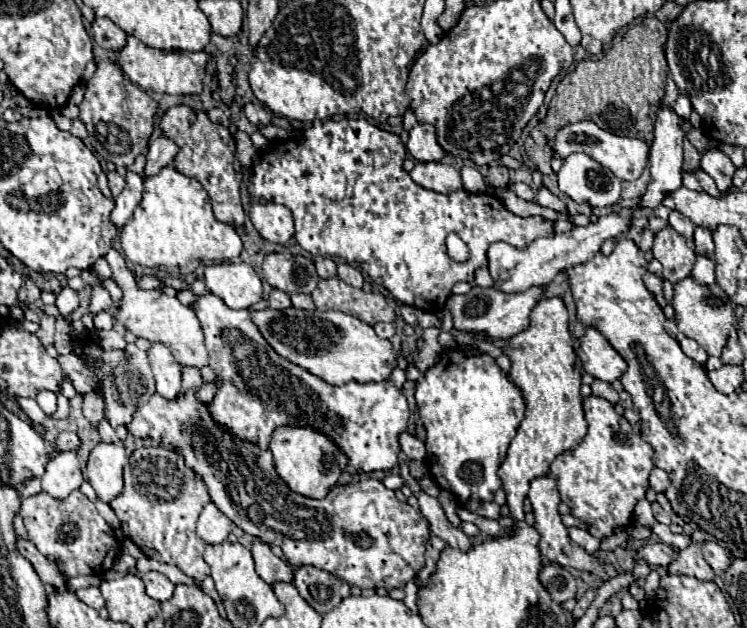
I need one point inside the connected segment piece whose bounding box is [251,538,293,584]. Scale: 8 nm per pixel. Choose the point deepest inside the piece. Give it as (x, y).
(272, 569)

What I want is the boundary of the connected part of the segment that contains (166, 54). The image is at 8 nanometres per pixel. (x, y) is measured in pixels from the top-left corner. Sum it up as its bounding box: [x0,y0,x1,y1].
[119,36,207,94]

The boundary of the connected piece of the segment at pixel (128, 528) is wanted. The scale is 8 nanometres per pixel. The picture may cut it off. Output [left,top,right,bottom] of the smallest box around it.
[109,446,209,580]

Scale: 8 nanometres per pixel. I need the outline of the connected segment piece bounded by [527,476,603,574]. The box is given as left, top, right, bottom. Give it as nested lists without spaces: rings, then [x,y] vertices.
[[[551,476],[535,478],[535,480],[531,482],[531,488],[529,488],[527,498],[529,498],[531,504],[533,504],[535,530],[541,534],[541,540],[539,540],[541,556],[545,556],[549,562],[559,564],[559,566],[563,566],[563,568],[575,568],[575,570],[579,570],[579,572],[591,572],[591,574],[603,574],[603,566],[597,562],[597,558],[595,558],[593,554],[585,552],[579,544],[575,544],[575,542],[569,538],[565,524],[561,522],[561,516],[559,516],[559,512],[557,512],[557,506],[559,506],[559,502],[561,502],[561,498],[559,498],[559,490],[557,490],[555,478],[551,478]]]

